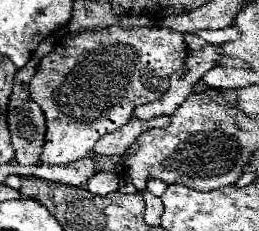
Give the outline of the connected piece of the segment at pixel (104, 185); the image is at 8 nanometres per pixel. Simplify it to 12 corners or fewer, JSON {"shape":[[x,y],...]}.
{"shape":[[111,171],[95,173],[85,185],[95,195],[117,191],[119,175]]}

